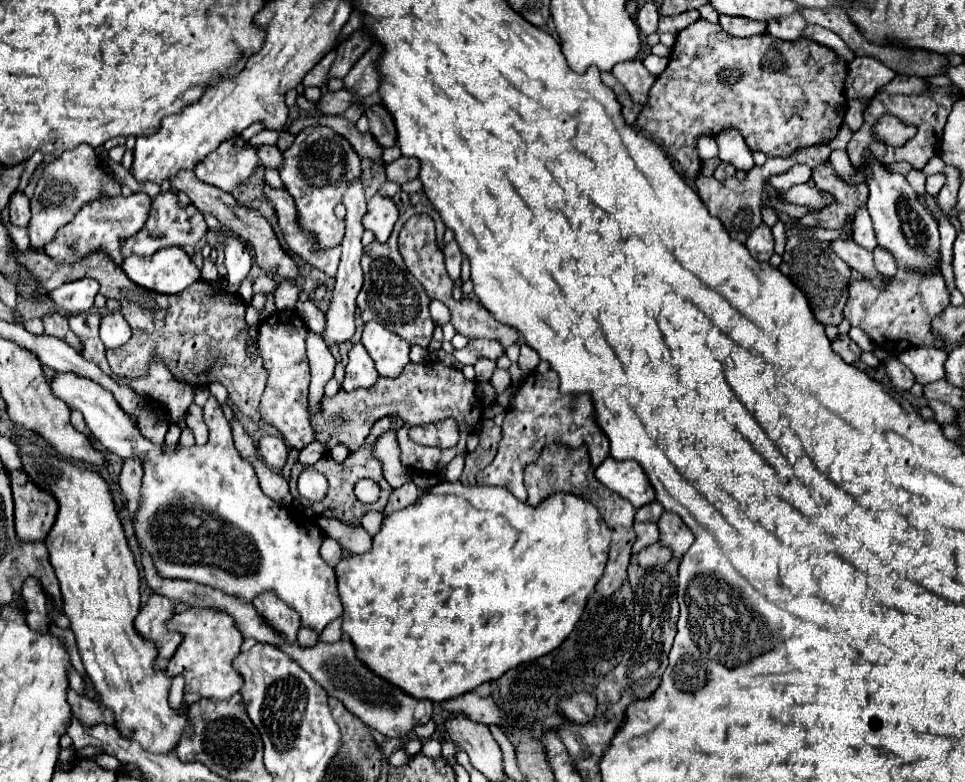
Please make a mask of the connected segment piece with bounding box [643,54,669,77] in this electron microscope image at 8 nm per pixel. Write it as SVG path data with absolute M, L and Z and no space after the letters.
M649 54L643 60L644 66L654 76L659 76L667 67L669 59L653 59L653 54Z

